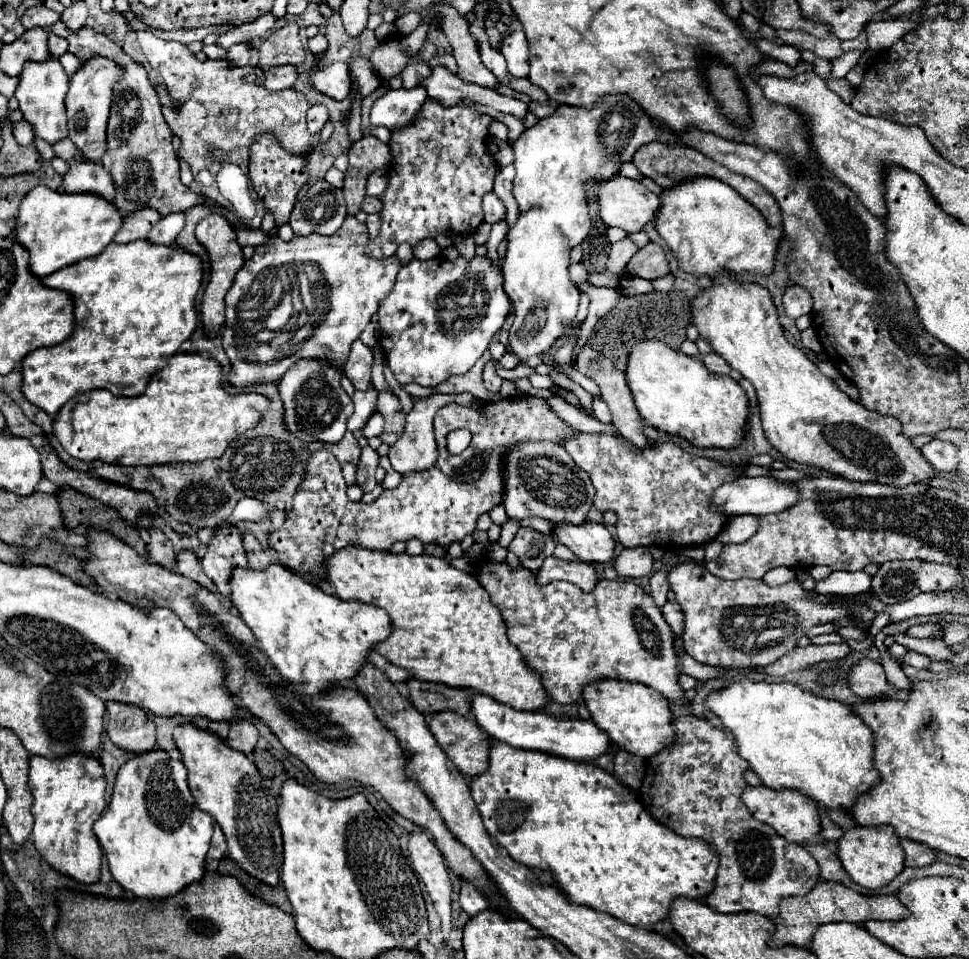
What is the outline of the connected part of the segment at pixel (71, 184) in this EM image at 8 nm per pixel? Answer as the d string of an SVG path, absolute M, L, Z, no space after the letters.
M75 156L67 160L69 170L63 176L63 190L65 192L93 192L101 194L103 198L115 198L115 184L111 174L107 174L103 164L91 162L85 156Z

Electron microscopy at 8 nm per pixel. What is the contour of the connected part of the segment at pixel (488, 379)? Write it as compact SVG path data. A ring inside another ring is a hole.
M491 358L483 368L483 386L489 392L499 392L499 386L501 386L501 376L495 372L495 364L497 362Z

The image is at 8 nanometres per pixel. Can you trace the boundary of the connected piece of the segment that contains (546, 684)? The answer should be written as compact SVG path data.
M491 560L475 570L475 574L479 584L489 592L491 602L501 610L511 644L515 644L525 662L535 672L539 672L541 684L551 700L561 704L579 702L583 684L599 678L615 678L641 682L675 700L677 704L685 704L683 690L677 684L679 662L675 662L673 632L665 622L661 610L655 606L653 598L631 580L599 580L591 592L583 592L571 582L551 582L541 586L535 580L535 572L523 566L511 568L507 562Z

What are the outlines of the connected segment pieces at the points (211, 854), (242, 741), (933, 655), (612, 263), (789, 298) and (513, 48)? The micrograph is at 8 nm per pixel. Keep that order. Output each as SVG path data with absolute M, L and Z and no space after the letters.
M215 824L215 832L213 832L213 840L211 840L211 848L207 852L207 860L221 860L227 852L227 846L225 846L225 836L221 832L221 828Z
M237 718L235 722L231 722L231 730L229 730L229 736L227 736L227 744L233 748L233 750L239 750L243 754L251 754L251 750L255 748L255 742L257 742L257 728L245 720L245 718Z
M895 634L895 642L903 644L907 650L925 654L931 660L943 660L943 662L947 662L953 656L953 650L945 642L941 642L941 640L917 640L917 638L909 638L905 634Z
M623 238L621 242L611 244L611 252L609 252L609 258L607 258L607 264L605 264L605 272L619 272L631 260L631 256L637 250L639 248L629 238Z
M789 284L783 294L783 308L789 318L799 318L811 312L811 296L805 288L797 284Z
M515 30L503 40L501 54L505 56L507 68L513 76L525 78L529 74L529 44L523 30Z

